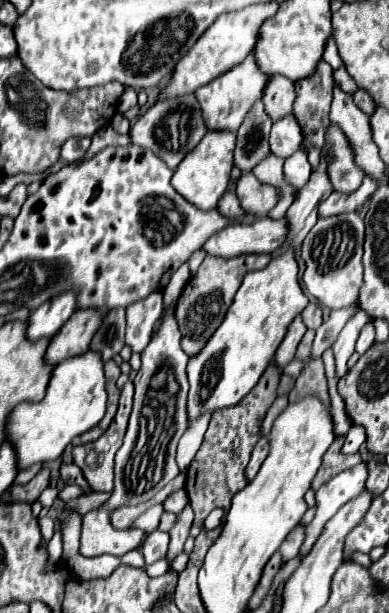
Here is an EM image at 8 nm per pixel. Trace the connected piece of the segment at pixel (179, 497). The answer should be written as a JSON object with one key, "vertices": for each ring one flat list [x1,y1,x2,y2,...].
{"vertices":[[184,489,176,491,174,495,170,495,170,497,164,501,166,511,172,511,172,513,178,513,178,509,184,509,186,505,188,505,188,497,186,497,186,491,184,491]]}

